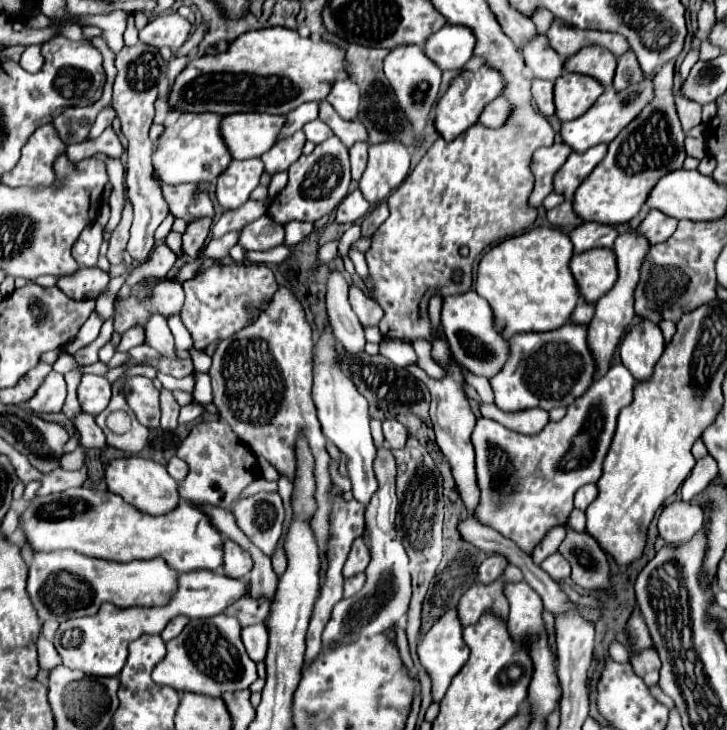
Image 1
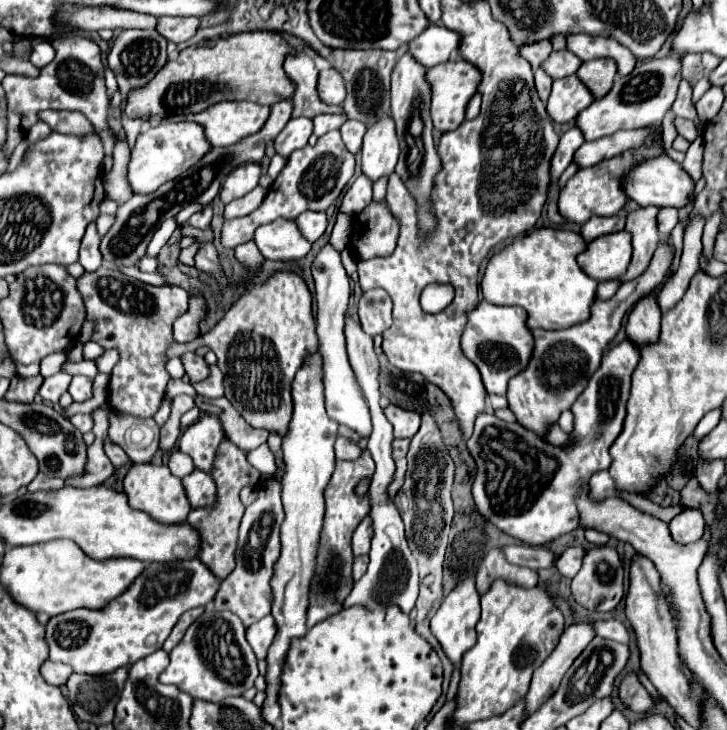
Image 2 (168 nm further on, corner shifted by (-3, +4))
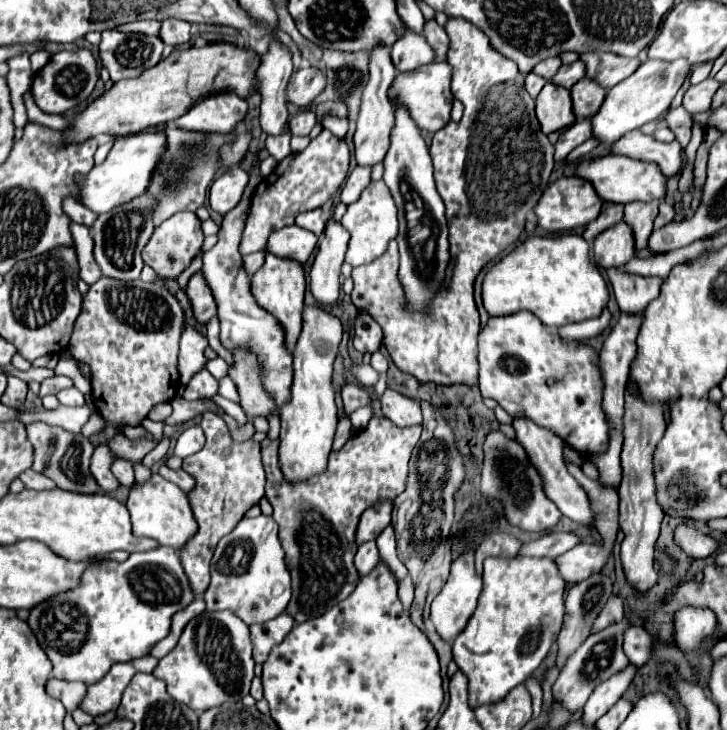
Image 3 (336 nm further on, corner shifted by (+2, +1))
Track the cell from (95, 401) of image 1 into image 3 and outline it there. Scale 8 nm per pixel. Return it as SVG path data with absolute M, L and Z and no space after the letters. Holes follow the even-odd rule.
M70 387L70 389L60 391L56 397L58 397L58 401L62 405L84 405L84 395L76 387Z

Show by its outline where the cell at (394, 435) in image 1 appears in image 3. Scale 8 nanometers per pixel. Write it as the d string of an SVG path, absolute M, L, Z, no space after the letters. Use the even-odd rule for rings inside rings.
M386 389L384 395L380 397L382 401L382 411L388 419L392 419L392 423L400 425L400 427L410 427L410 425L418 425L422 423L422 411L420 411L420 401L412 399L400 391L394 389Z

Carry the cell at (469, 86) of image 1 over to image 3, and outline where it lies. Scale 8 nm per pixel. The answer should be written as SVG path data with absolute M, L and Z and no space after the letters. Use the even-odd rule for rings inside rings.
M442 61L428 63L414 71L396 75L396 79L388 89L388 99L392 105L402 105L420 129L436 133L450 121L448 111L452 111L452 99L454 99L450 91L450 79L452 79L452 67L448 67L448 63Z

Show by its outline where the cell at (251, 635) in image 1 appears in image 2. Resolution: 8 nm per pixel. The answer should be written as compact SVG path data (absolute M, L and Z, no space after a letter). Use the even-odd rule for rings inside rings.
M265 616L265 620L259 620L257 624L251 624L247 628L247 640L249 640L249 644L259 660L265 658L267 648L271 646L275 632L277 630L275 630L275 622L271 616Z

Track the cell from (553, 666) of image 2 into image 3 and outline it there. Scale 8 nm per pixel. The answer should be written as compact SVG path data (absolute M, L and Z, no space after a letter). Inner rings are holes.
M612 595L608 599L608 603L604 605L604 609L600 611L600 615L598 615L596 623L594 623L592 633L596 633L596 631L600 631L600 629L604 629L604 627L608 627L612 623L616 623L620 617L624 617L624 599L620 595Z

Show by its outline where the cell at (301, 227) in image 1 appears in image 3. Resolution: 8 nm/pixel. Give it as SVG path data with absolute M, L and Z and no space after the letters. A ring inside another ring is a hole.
M312 209L312 211L306 211L306 213L300 213L296 217L296 225L302 227L302 229L308 229L312 231L314 235L322 235L324 231L324 217L322 217L322 209Z

